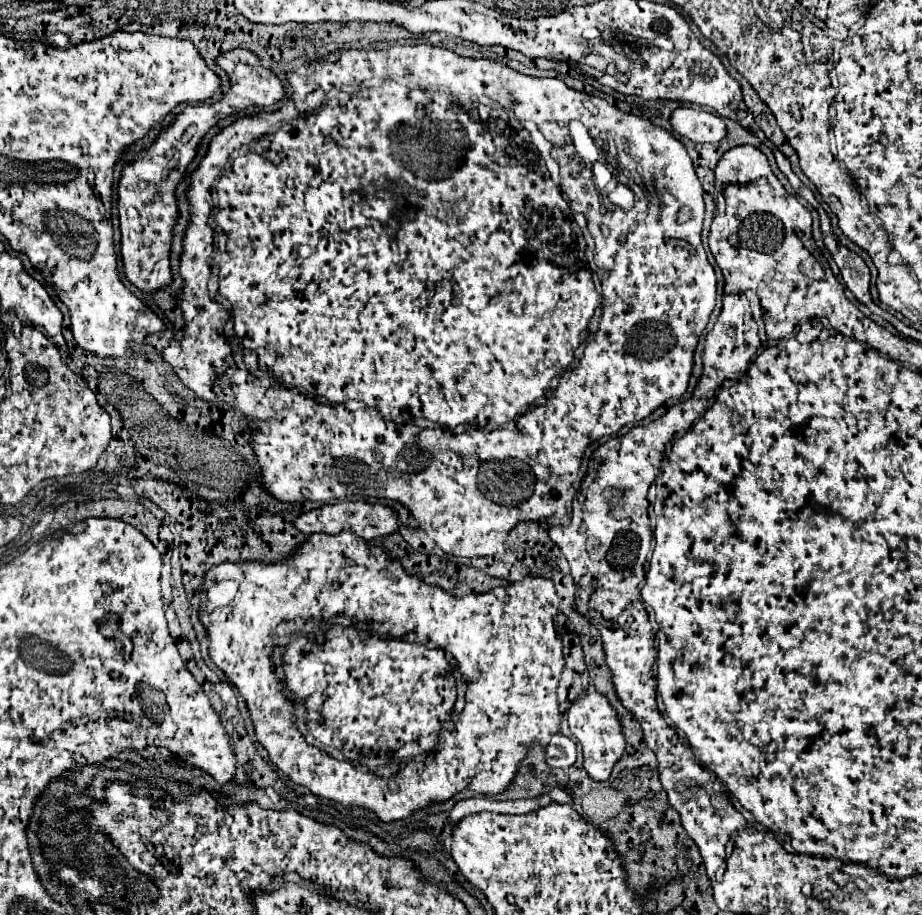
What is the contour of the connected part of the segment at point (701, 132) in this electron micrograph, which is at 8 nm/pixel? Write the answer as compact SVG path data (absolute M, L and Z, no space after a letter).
M676 108L670 124L680 136L690 138L692 142L720 142L726 136L726 126L720 116L704 110Z

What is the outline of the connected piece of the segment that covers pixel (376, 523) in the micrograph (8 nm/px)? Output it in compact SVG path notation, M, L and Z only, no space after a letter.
M338 502L338 504L324 504L322 508L316 508L312 512L302 514L296 520L296 528L304 534L340 534L342 530L354 532L358 538L370 542L374 538L384 538L400 530L400 518L394 512L394 508L386 504L370 504L370 502Z

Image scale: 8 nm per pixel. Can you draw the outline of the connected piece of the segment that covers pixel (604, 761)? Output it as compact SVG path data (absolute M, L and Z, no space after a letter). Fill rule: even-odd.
M588 688L584 690L578 700L574 702L574 706L568 710L568 724L570 724L570 732L574 734L574 738L580 742L582 752L584 752L584 768L586 772L594 778L594 780L608 780L612 766L620 760L620 756L624 754L626 748L626 738L622 732L622 722L618 712L612 708L612 704L608 702L606 694Z

